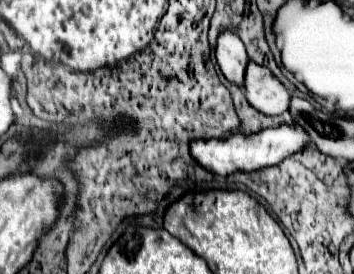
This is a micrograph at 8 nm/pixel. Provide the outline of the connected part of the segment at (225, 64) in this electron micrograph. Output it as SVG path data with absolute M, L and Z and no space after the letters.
M226 29L218 35L216 43L216 61L222 73L236 85L242 85L244 71L248 65L248 55L242 39L232 29Z

